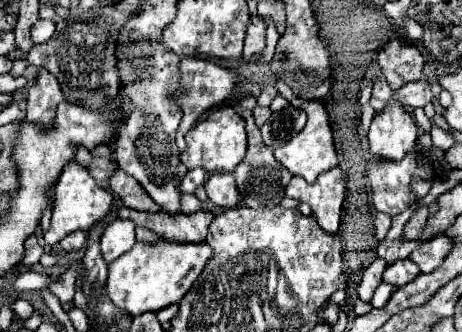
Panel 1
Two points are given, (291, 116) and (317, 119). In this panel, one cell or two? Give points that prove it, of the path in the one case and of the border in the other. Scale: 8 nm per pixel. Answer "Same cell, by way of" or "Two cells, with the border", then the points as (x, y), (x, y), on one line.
Two cells, with the border (273, 150), (286, 145), (288, 141), (292, 140), (292, 137), (295, 137), (306, 126), (307, 113), (304, 109), (289, 104)

